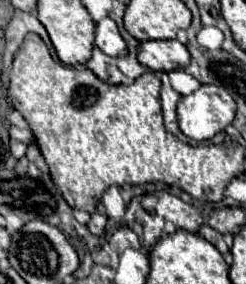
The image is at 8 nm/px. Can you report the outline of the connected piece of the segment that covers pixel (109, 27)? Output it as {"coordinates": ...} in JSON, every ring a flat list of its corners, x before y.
{"coordinates":[[110,17,96,21,96,47,102,49,110,57,118,57,126,53,126,43]]}

